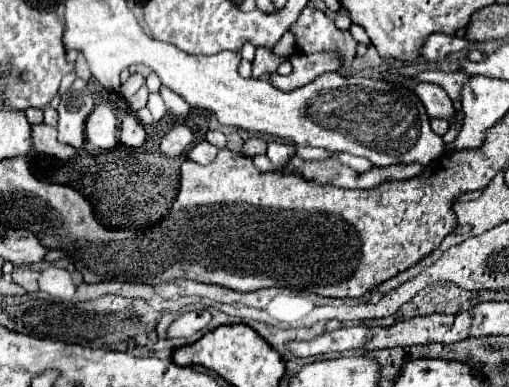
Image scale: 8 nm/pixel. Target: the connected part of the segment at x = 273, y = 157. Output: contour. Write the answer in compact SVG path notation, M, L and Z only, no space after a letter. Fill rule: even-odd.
M272 141L272 143L268 143L268 151L266 151L266 155L270 157L270 161L272 161L274 165L284 163L284 161L288 159L290 153L294 153L294 145L284 145L284 143L280 143L280 141Z

